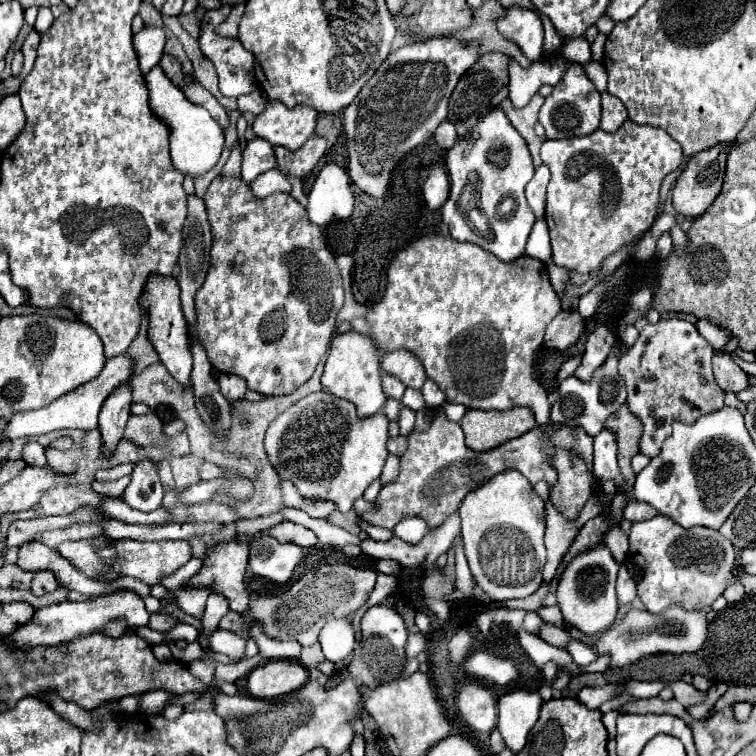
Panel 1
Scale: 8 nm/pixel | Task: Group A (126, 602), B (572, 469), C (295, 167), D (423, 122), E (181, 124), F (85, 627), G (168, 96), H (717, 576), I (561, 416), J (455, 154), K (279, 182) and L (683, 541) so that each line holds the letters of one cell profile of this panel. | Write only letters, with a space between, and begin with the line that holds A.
A F
B
C
D
E G
H L
I
J
K

